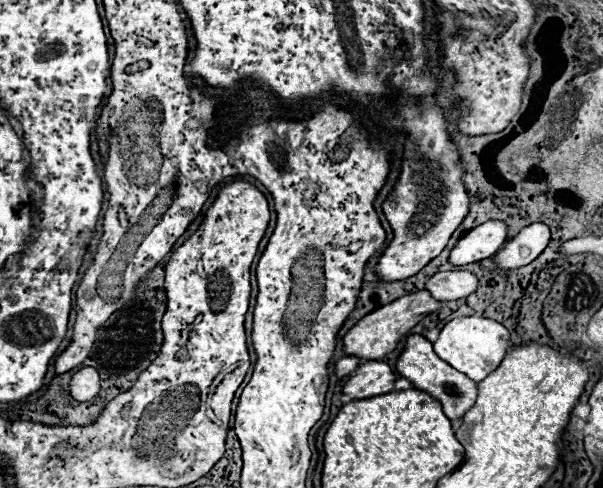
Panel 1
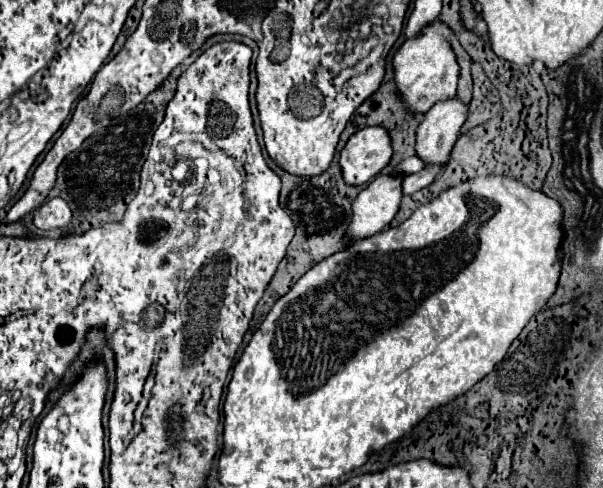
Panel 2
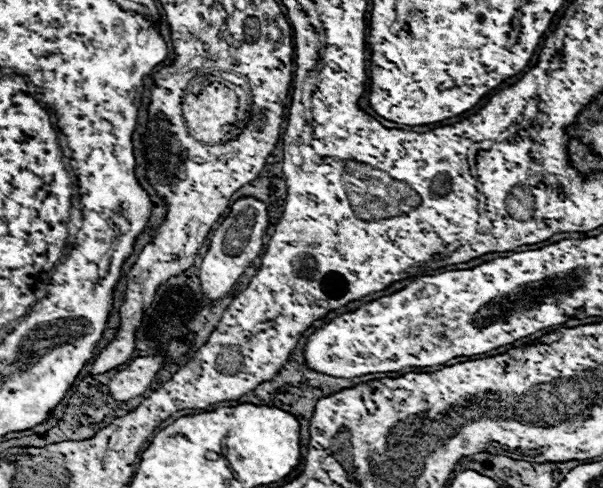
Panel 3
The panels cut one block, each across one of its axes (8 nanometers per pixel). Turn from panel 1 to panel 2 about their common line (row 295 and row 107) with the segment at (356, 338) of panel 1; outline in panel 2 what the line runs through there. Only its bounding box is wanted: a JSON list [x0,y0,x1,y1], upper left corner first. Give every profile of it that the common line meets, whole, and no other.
[394,18,460,114]

